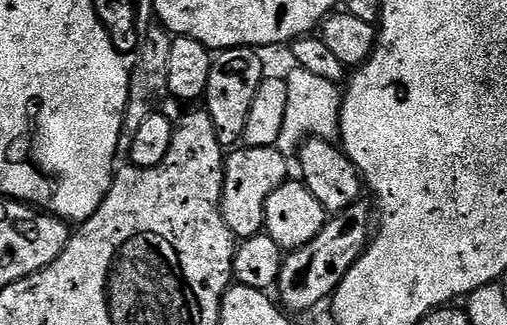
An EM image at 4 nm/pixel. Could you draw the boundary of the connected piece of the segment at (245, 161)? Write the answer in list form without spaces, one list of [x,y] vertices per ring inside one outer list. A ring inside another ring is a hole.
[[[246,146],[235,149],[231,154],[234,155],[231,158],[229,155],[224,162],[226,175],[222,185],[222,215],[235,239],[241,240],[263,233],[268,196],[272,196],[272,192],[276,192],[276,188],[280,188],[287,181],[288,158],[281,150],[272,146]]]

